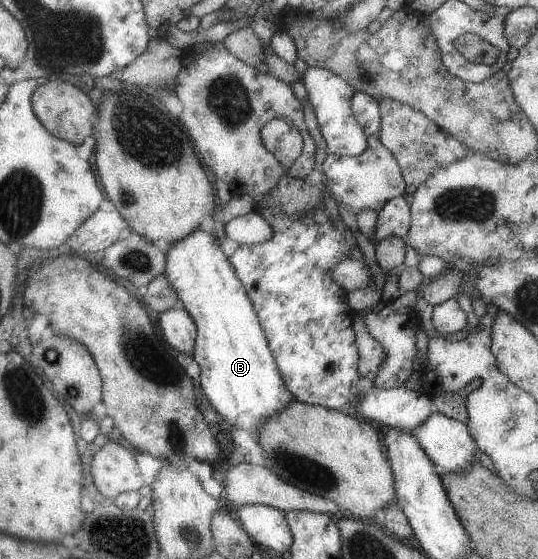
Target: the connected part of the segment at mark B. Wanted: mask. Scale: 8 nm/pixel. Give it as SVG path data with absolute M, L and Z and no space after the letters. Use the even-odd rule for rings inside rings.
M198 229L196 233L170 246L167 251L166 274L178 291L182 307L190 312L197 323L198 339L192 357L201 368L199 384L207 399L226 423L232 427L242 427L257 441L264 423L270 421L270 417L276 417L288 405L296 403L297 397L294 397L282 377L253 299L248 295L233 263L211 234Z

